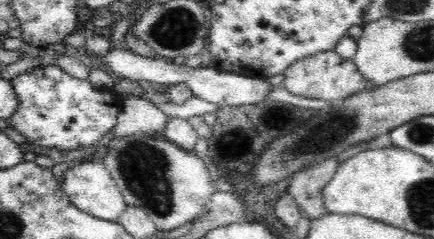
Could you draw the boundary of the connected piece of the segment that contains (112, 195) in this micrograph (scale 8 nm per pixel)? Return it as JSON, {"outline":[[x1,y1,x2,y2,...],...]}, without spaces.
{"outline":[[85,161,79,165,70,167,64,171,64,179,61,188,64,194,68,196,70,202,86,214,116,223,120,216,123,216,126,210,126,201,120,189,117,187,115,180,110,176,104,163,98,161]]}

